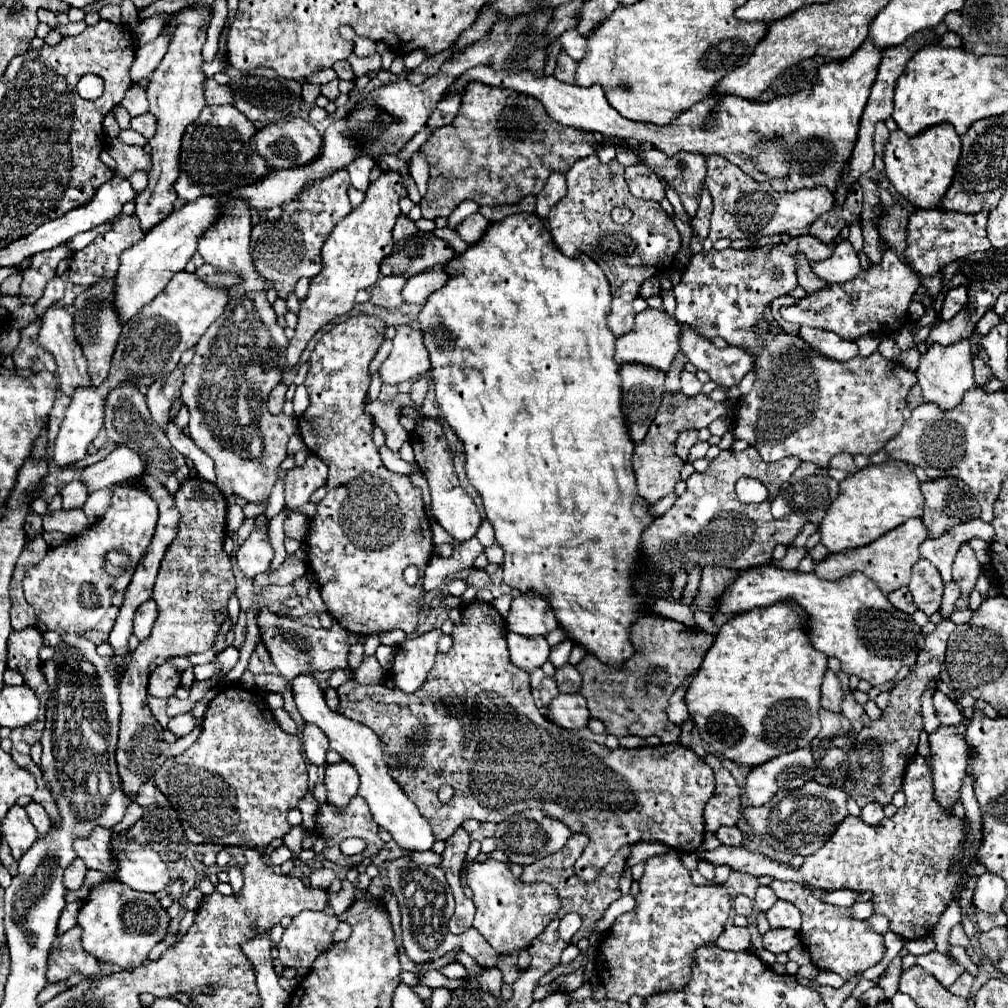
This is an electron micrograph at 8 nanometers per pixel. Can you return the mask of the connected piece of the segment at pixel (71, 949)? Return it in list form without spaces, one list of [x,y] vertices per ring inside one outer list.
[[[73,926],[55,942],[55,950],[51,952],[47,980],[49,982],[67,980],[73,972],[95,976],[99,970],[101,970],[99,962],[91,954],[83,952],[81,928]]]

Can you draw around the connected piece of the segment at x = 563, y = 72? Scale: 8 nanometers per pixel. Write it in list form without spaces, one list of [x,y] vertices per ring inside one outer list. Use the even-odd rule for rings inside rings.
[[[561,50],[553,76],[559,78],[561,82],[571,82],[573,84],[573,72],[575,72],[575,60],[569,54],[565,54],[565,50]]]

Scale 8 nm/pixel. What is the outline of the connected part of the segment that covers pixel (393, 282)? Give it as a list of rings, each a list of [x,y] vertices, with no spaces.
[[[387,276],[381,278],[371,292],[371,302],[377,306],[385,306],[385,308],[395,308],[401,306],[401,288],[403,288],[405,278],[399,276]]]

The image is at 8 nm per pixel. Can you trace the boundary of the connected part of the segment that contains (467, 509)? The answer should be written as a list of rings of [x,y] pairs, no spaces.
[[[417,418],[417,426],[409,436],[409,442],[415,450],[415,462],[419,470],[425,474],[429,488],[431,488],[431,508],[435,520],[449,532],[449,536],[455,542],[467,542],[475,536],[479,524],[481,524],[481,514],[473,502],[473,498],[461,488],[459,478],[453,468],[453,458],[447,448],[447,438],[443,424],[439,420],[431,418]]]

